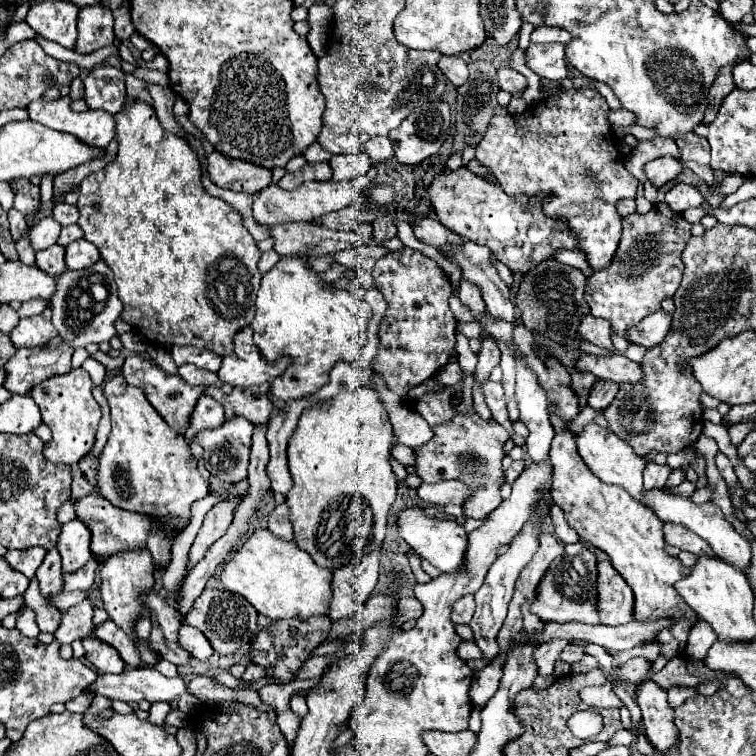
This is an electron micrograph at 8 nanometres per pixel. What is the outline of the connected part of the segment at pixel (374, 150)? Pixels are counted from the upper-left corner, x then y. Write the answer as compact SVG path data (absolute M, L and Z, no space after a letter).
M372 138L370 142L364 144L364 152L370 156L372 164L384 162L384 160L388 160L388 158L394 156L392 144L390 144L388 138Z

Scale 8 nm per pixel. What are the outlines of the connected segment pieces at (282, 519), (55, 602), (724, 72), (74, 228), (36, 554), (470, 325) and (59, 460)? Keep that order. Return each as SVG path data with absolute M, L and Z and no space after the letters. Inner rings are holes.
M280 504L278 508L274 508L269 516L267 527L274 536L292 542L294 536L292 536L292 524L288 518L286 504Z
M62 590L62 594L56 594L54 598L48 598L48 604L54 606L58 612L66 612L68 608L80 604L86 598L90 598L88 592L64 592Z
M724 66L718 74L718 78L714 80L712 88L710 88L710 96L708 96L708 110L704 116L704 124L710 124L716 114L718 114L718 106L722 104L722 98L726 98L730 92L734 90L734 82L732 82L732 66Z
M72 224L72 226L62 228L62 232L60 232L56 244L60 244L60 246L68 246L70 242L74 242L74 240L78 240L78 238L82 238L82 230L80 230L78 224Z
M34 546L34 548L26 548L26 550L8 550L4 554L6 562L10 562L10 566L14 570L22 572L26 578L32 578L36 574L44 556L46 556L46 548L42 548L42 546Z
M460 322L460 324L456 326L456 332L464 334L466 338L480 338L480 328L478 328L478 324L474 324L474 322Z
M74 368L72 372L50 378L30 390L32 400L40 408L42 422L52 432L52 440L44 444L44 456L52 464L78 464L78 460L92 450L96 426L100 422L100 406L92 398L92 386L90 376L82 368Z

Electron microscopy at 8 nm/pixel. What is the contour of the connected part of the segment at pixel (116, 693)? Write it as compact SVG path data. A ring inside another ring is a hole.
M138 668L138 670L124 670L122 674L98 674L98 682L94 682L94 686L86 686L88 694L94 696L104 696L108 700L122 700L122 702L140 702L140 700L148 700L148 702L170 702L176 700L178 708L186 714L194 714L196 708L200 708L200 702L196 696L192 696L186 690L186 684L180 676L176 678L166 678L160 672L156 672L154 668Z

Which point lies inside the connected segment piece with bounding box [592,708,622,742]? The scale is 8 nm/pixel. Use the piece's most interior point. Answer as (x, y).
(611, 716)

